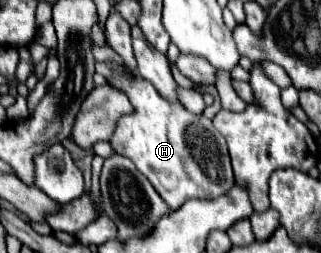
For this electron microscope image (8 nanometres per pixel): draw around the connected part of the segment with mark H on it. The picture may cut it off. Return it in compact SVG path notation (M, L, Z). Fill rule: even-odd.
M112 76L106 82L114 90L126 94L134 108L134 112L118 118L110 146L136 164L172 210L178 210L190 198L216 198L232 188L232 166L222 166L228 160L226 140L212 126L212 120L194 116L180 104L168 102L144 78Z

